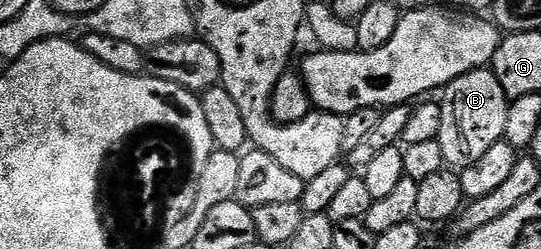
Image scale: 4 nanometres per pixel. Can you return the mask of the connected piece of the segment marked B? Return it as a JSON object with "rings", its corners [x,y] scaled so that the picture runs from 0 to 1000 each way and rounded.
{"rings":[[[906,269],[861,289],[852,313],[835,321],[817,357],[815,386],[811,582],[821,647],[835,679],[854,683],[882,651],[882,635],[889,635],[904,586],[930,558],[941,406],[933,361],[926,361],[926,329],[919,329]]]}

